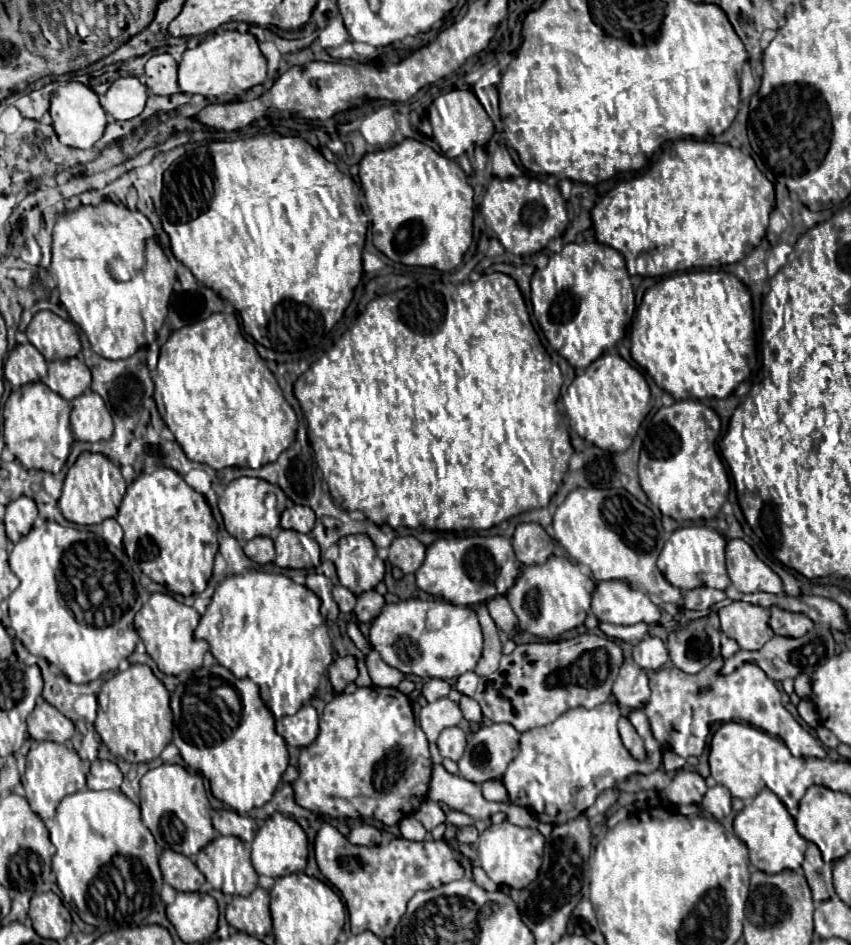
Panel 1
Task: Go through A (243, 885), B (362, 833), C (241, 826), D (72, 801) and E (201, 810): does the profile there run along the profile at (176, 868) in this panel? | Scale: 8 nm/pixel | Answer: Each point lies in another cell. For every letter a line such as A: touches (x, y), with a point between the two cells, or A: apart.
A: touches (200, 871)
B: apart
C: apart
D: touches (160, 868)
E: touches (177, 852)

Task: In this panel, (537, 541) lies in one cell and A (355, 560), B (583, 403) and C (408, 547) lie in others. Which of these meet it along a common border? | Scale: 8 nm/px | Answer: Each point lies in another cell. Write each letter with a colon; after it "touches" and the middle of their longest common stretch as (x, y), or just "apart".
A: apart
B: apart
C: apart

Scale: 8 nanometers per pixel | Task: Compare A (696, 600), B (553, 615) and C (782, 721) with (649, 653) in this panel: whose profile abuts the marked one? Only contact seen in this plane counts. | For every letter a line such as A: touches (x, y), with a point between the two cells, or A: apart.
A: apart
B: apart
C: touches (659, 669)

